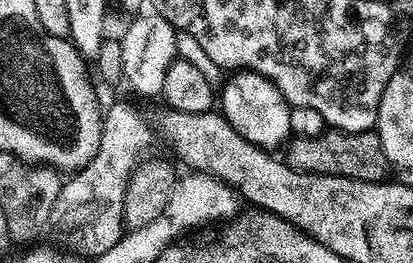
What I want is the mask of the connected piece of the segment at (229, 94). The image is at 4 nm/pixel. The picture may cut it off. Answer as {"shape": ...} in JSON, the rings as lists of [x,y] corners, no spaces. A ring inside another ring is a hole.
{"shape":[[[237,71],[230,77],[233,78],[229,82],[226,80],[219,89],[219,112],[221,116],[227,119],[227,123],[231,123],[231,127],[235,127],[235,131],[239,131],[239,135],[243,135],[243,139],[255,143],[261,149],[273,151],[276,150],[276,145],[278,147],[284,146],[291,137],[291,119],[289,118],[291,106],[285,101],[284,96],[271,81],[261,74],[252,71]]]}

